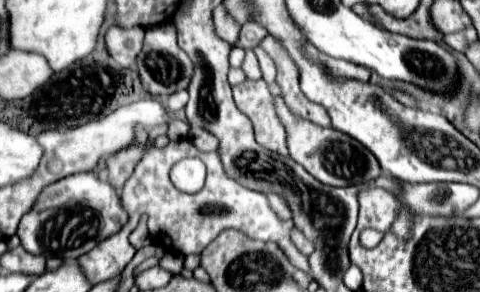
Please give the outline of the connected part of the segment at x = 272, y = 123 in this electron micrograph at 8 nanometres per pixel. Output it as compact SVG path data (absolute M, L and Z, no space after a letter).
M262 79L254 82L246 80L232 87L232 94L236 107L252 121L256 141L262 147L286 157L288 155L286 129L278 119L278 113L274 109L274 97L267 83Z

